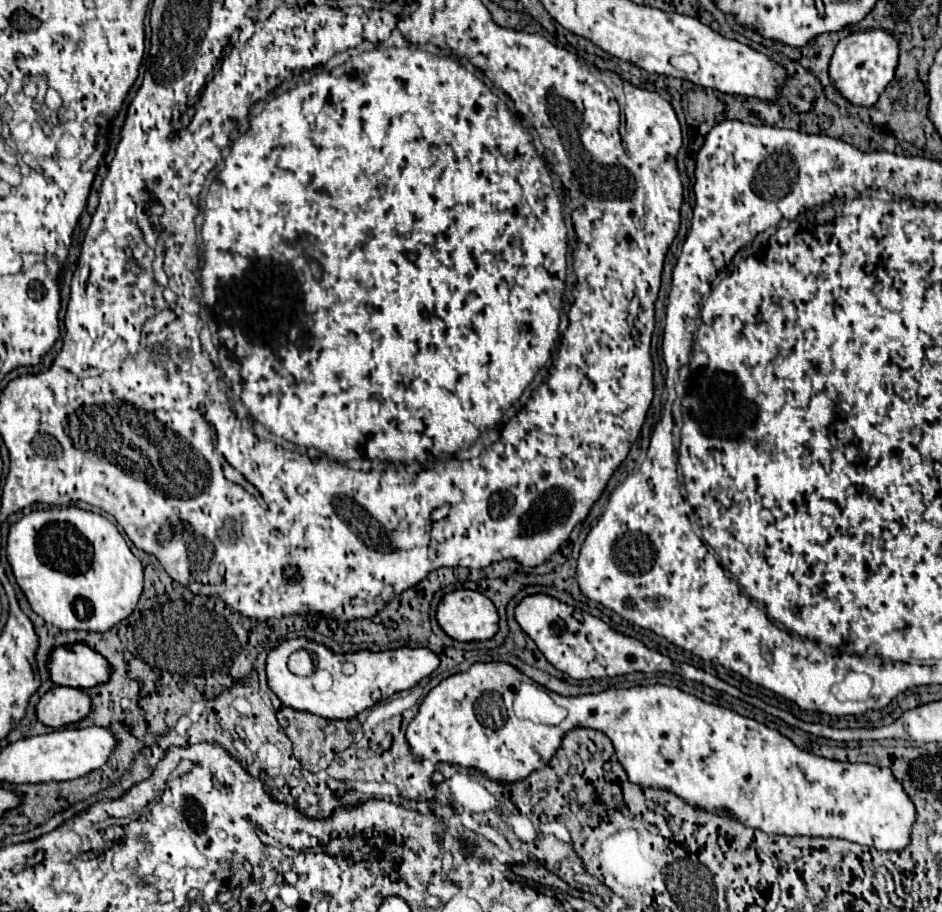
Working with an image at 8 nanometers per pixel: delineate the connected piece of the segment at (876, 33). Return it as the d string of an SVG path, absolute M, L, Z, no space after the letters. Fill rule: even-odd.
M881 28L857 30L837 44L829 66L829 76L833 86L849 102L853 102L855 106L873 106L879 94L885 90L885 86L893 80L897 60L899 60L897 40L893 40L889 32L881 32Z

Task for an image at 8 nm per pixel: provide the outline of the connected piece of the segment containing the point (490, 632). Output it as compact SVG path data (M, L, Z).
M455 590L437 608L439 626L457 642L491 640L499 630L499 614L481 592Z

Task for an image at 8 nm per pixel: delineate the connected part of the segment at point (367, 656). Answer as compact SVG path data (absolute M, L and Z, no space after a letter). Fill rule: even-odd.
M307 638L287 640L281 646L277 646L275 650L271 650L269 656L267 656L269 688L285 706L289 706L297 712L309 712L309 714L317 714L317 716L323 716L323 718L329 718L329 720L349 720L349 718L355 718L357 714L361 714L363 710L373 706L373 700L371 700L373 690L381 690L383 698L389 698L395 692L413 688L419 680L423 680L425 676L435 672L437 666L439 666L437 654L433 654L427 648L399 648L399 650L385 650L385 652L363 650L363 652L353 654L351 662L355 664L355 672L345 674L343 672L345 656L331 652L321 644L309 642ZM301 648L313 654L317 670L327 670L331 674L333 684L331 684L329 690L317 692L315 686L313 686L311 676L295 676L287 668L289 652L295 652L295 650L301 650Z

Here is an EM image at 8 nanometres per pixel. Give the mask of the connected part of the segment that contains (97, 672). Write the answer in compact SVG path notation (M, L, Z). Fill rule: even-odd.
M85 644L61 646L51 652L49 672L55 684L69 688L93 688L109 682L111 664L99 652Z

